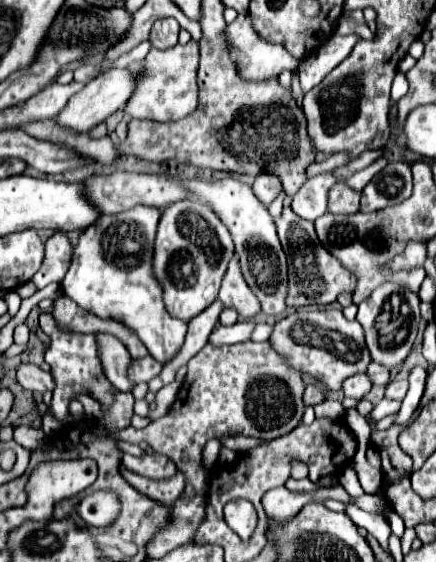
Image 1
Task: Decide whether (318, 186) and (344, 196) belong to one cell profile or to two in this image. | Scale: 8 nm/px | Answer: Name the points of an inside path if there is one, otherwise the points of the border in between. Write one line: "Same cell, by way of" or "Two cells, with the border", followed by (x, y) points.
Two cells, with the border (327, 212), (328, 191), (340, 180)

